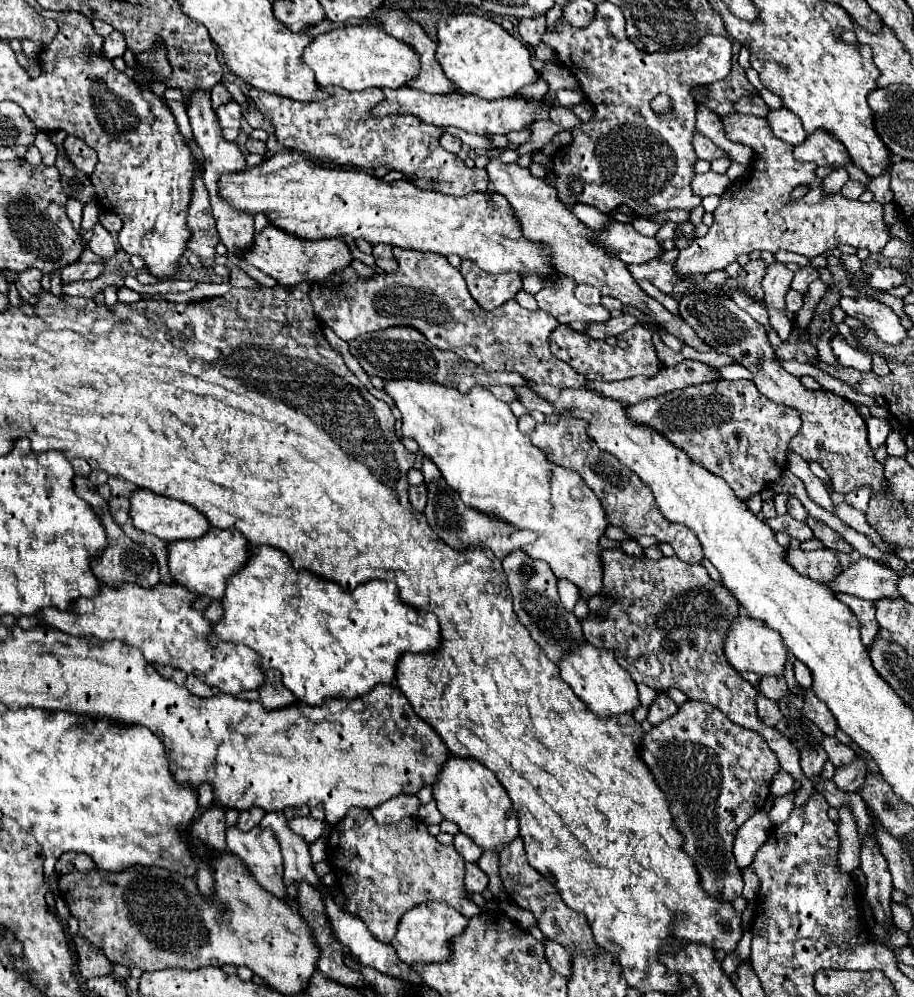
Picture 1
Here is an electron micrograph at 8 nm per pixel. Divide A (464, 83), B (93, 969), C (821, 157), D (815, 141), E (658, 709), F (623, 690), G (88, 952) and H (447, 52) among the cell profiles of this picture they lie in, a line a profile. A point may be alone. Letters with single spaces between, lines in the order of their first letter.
A H
B G
C D
E
F

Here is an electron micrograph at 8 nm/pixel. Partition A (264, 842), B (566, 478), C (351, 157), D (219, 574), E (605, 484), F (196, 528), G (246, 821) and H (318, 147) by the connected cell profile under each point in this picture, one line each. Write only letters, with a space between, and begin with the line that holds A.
A
B
C H
D
E
F
G

